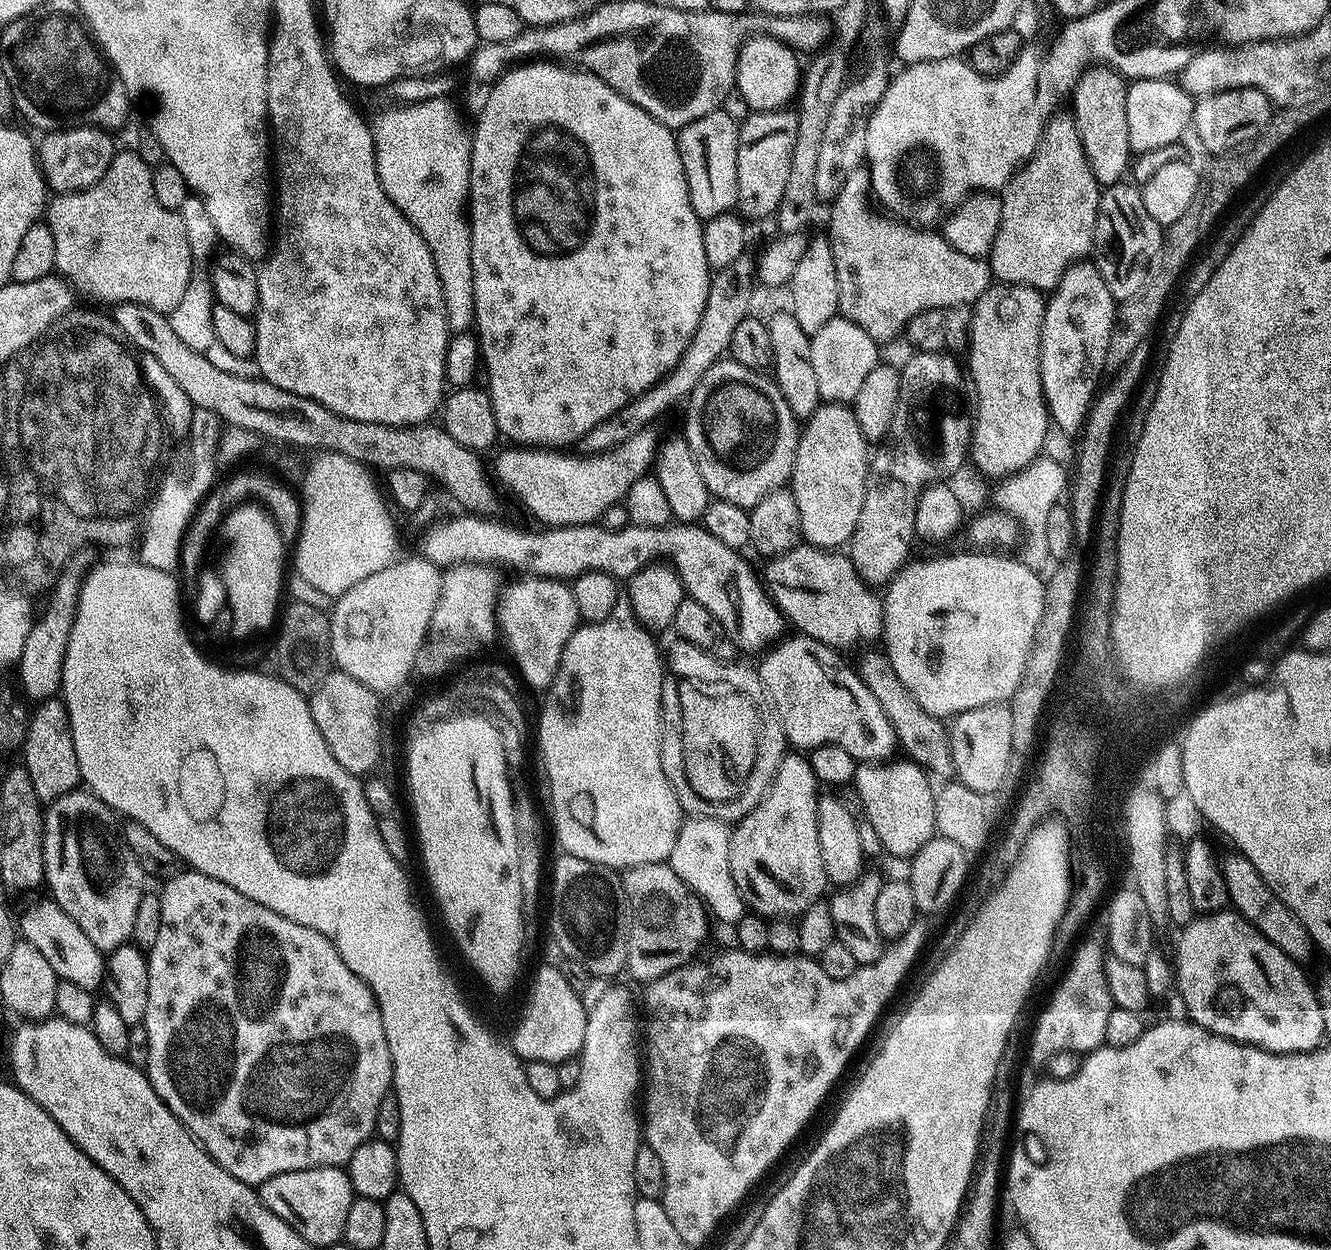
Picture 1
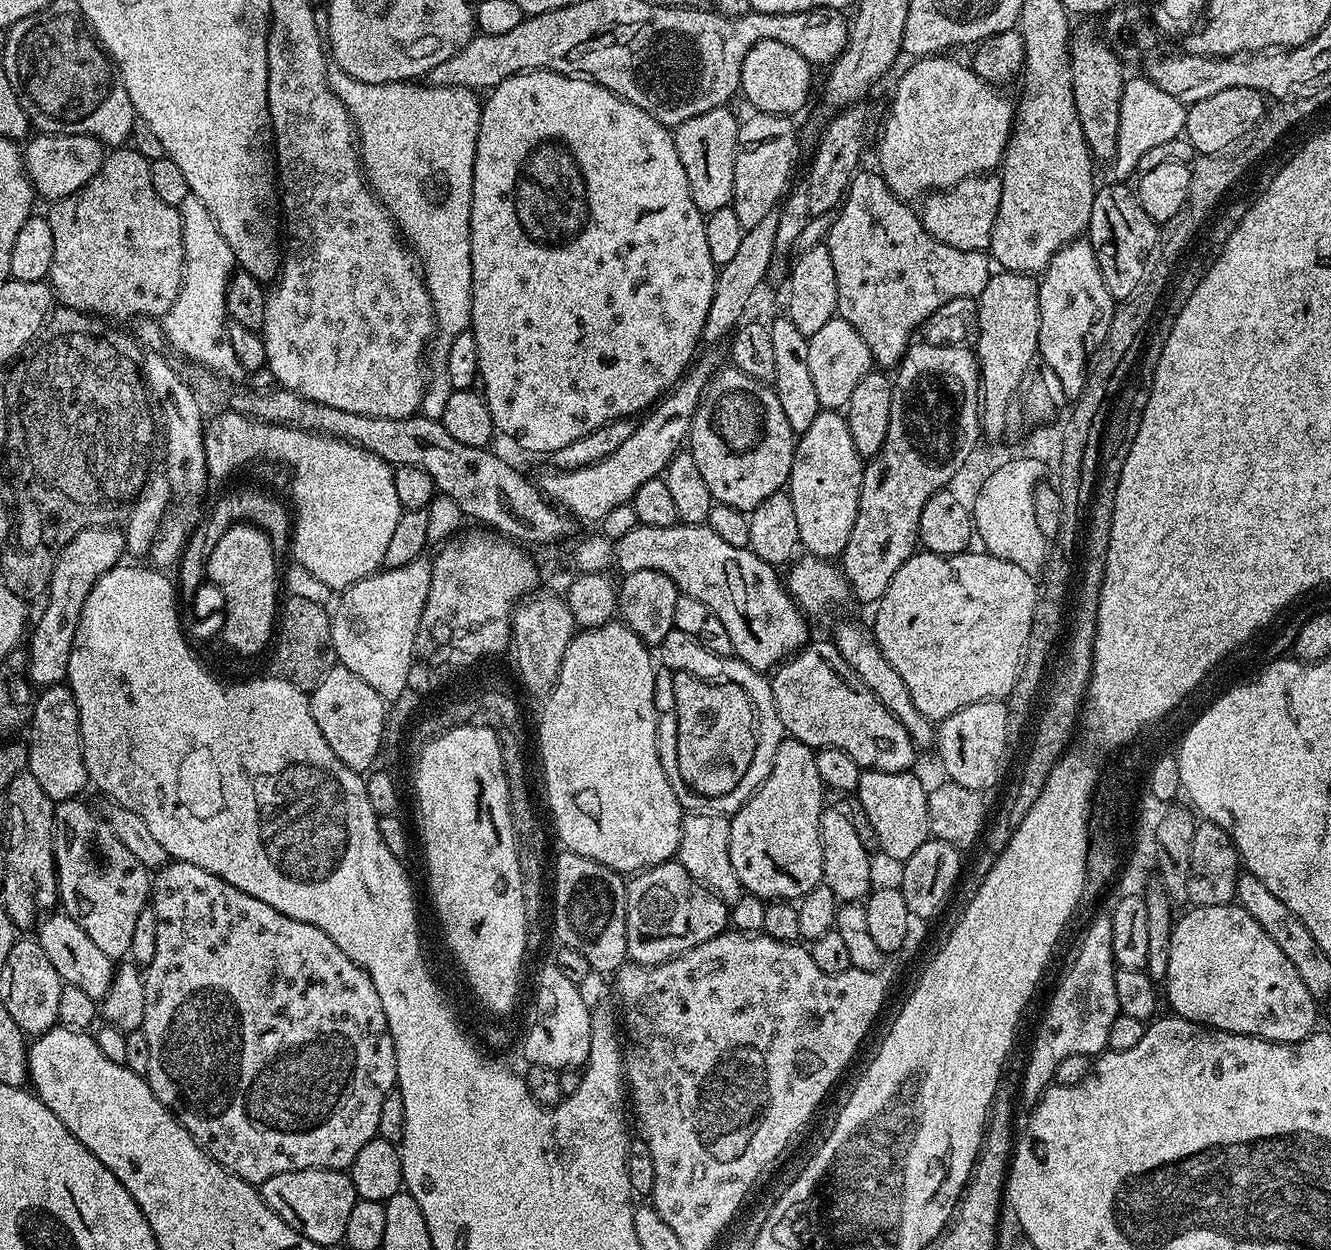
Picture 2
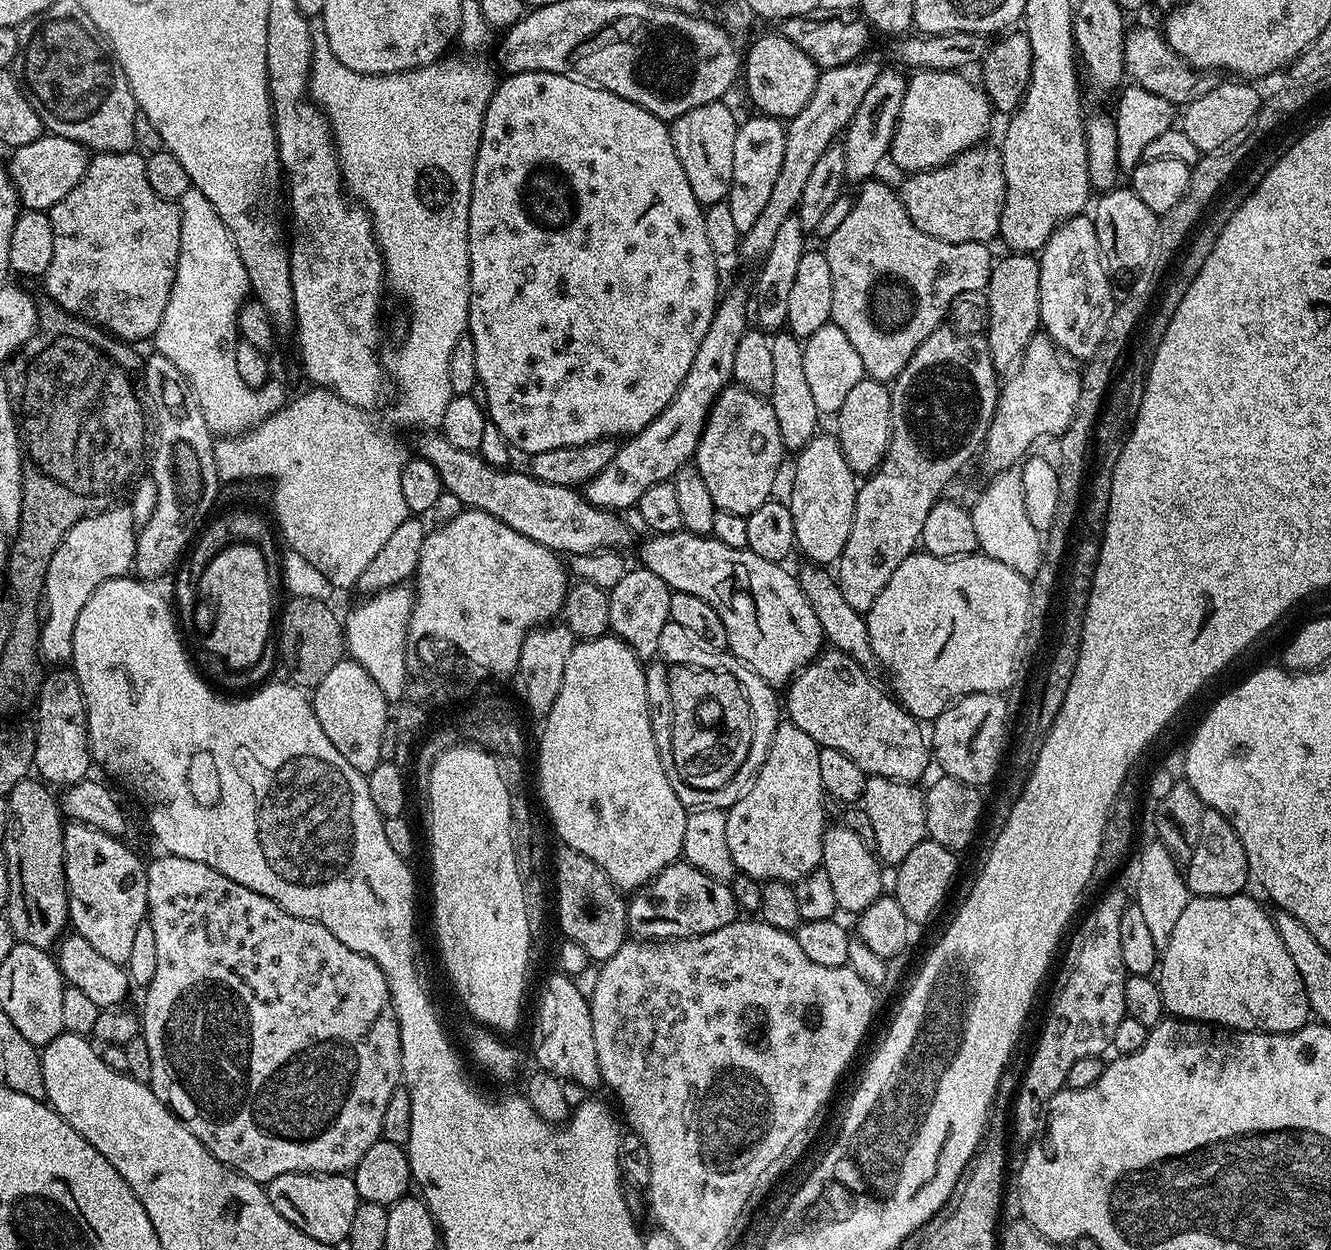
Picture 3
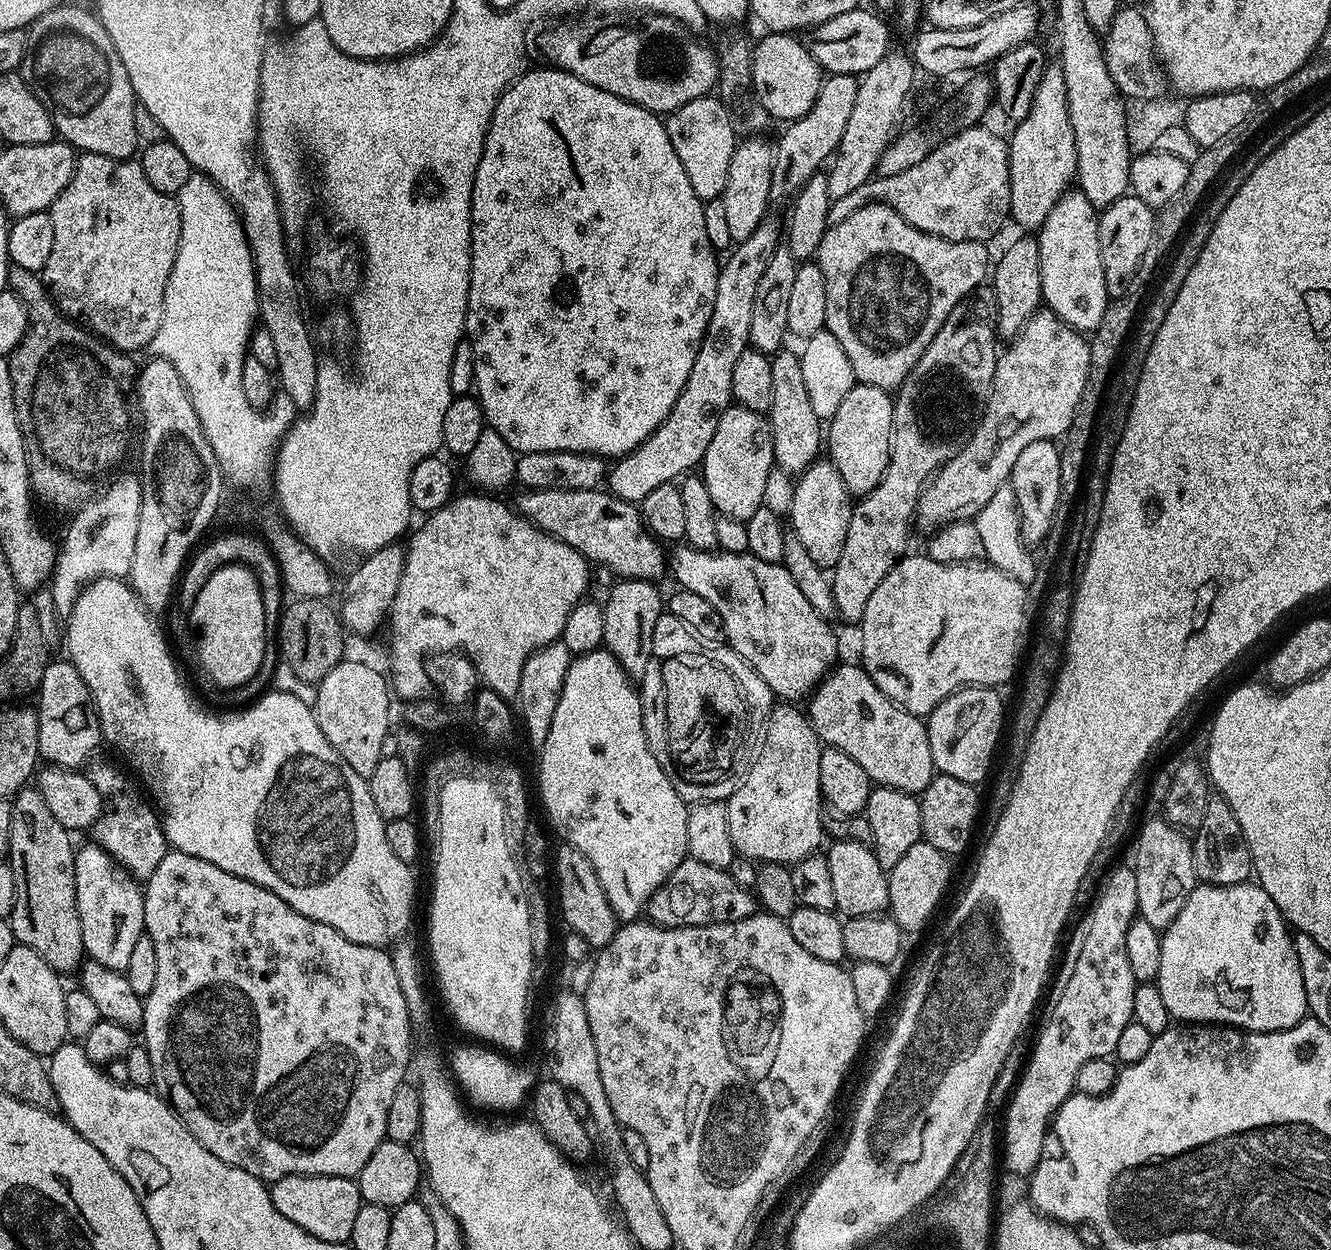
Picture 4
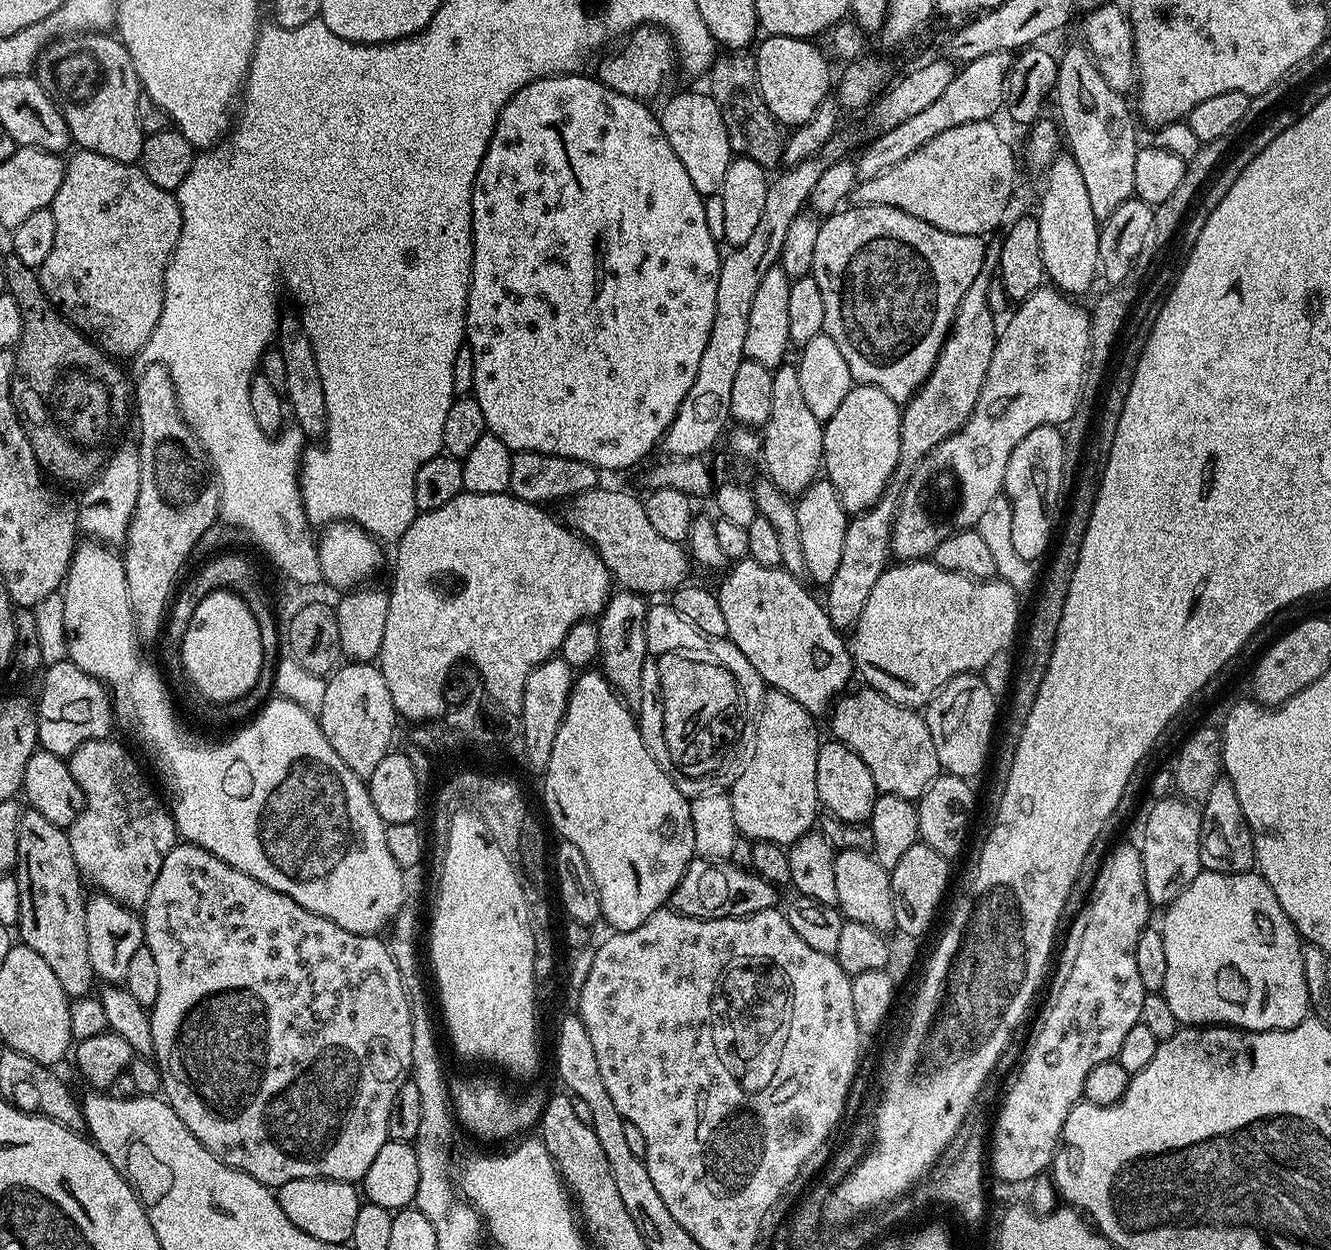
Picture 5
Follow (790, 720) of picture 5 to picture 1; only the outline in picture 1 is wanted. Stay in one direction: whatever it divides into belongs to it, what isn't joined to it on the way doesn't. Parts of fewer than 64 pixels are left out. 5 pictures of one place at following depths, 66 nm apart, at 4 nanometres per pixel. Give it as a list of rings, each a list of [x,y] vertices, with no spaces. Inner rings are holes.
[[[792,750],[781,758],[777,772],[773,776],[773,780],[769,784],[769,788],[765,791],[764,796],[757,805],[741,820],[735,822],[731,829],[732,837],[730,838],[730,874],[734,874],[734,886],[738,886],[738,894],[744,899],[745,905],[753,913],[763,918],[796,918],[800,913],[808,909],[811,904],[817,903],[821,899],[820,896],[826,889],[826,881],[824,879],[824,867],[822,866],[822,850],[818,847],[818,801],[820,800],[822,785],[816,779],[814,770],[810,766],[807,755],[801,754],[799,751]]]

